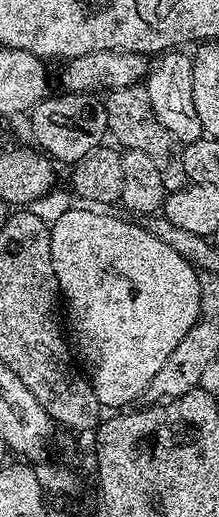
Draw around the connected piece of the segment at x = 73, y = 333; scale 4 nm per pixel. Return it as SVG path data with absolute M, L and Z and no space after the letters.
M70 208L50 225L50 255L66 310L66 333L75 352L84 356L83 368L101 406L128 407L135 397L143 394L150 379L162 371L162 363L178 347L182 335L201 320L201 274L178 251L155 238L135 220L123 221L120 217L111 217L108 211L80 208L84 209Z

